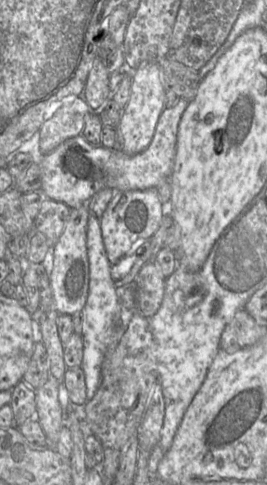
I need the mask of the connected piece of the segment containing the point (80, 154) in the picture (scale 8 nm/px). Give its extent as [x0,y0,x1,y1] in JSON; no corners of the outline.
[39,99,189,209]

